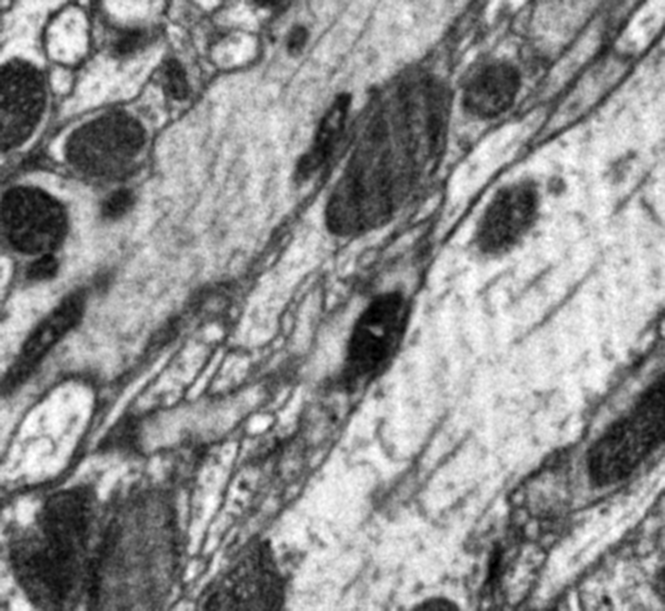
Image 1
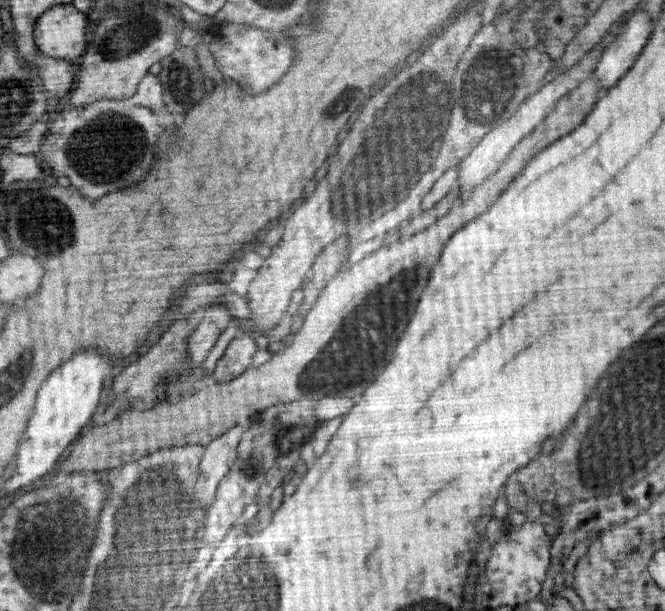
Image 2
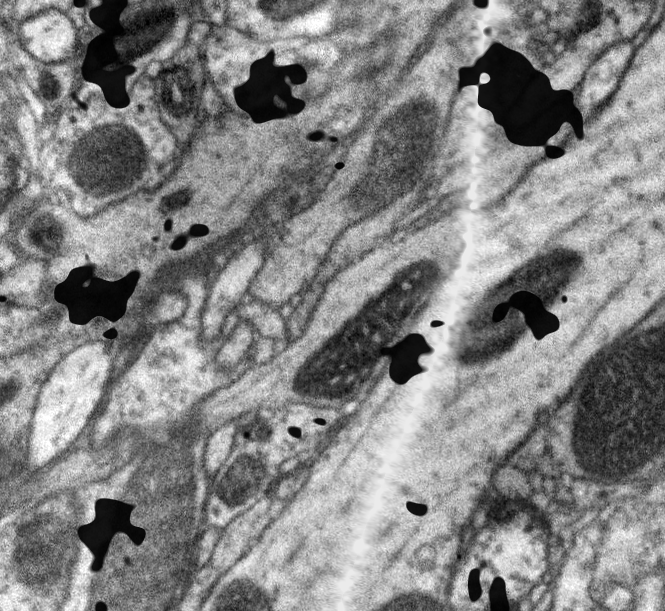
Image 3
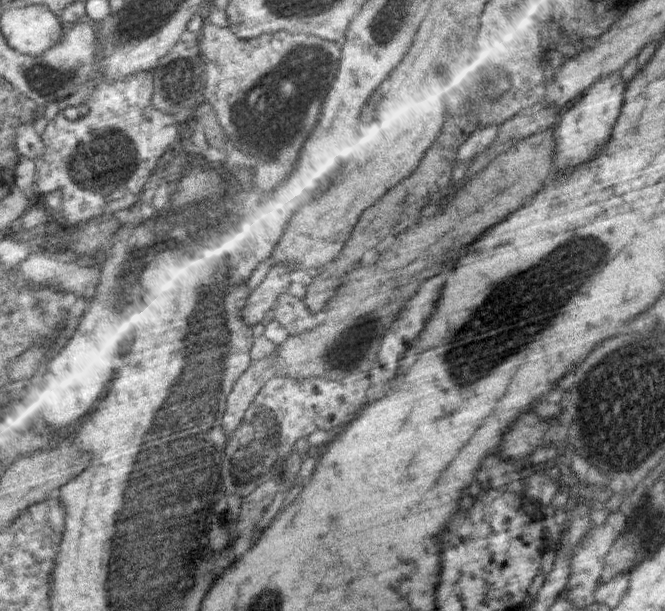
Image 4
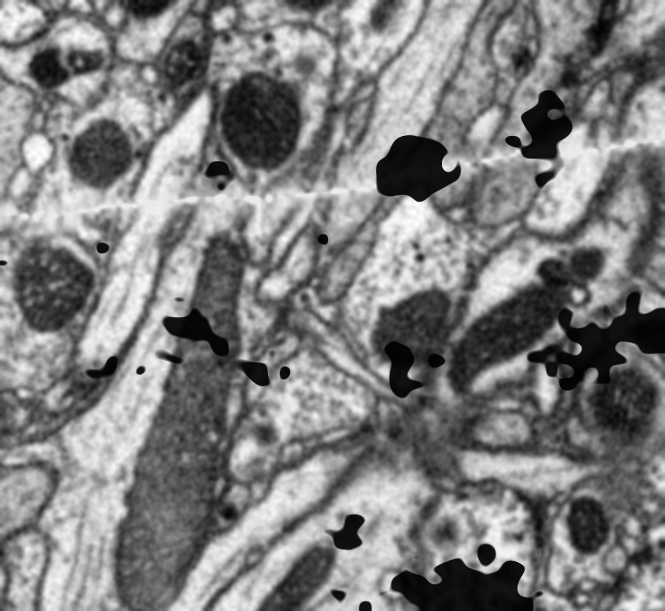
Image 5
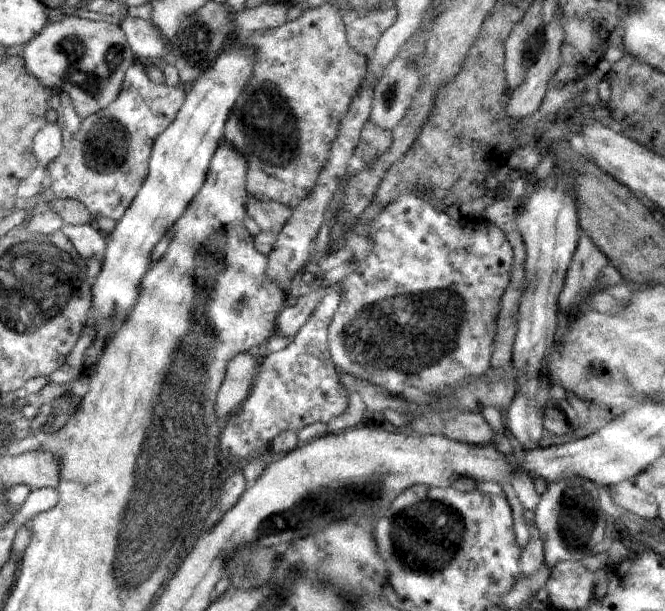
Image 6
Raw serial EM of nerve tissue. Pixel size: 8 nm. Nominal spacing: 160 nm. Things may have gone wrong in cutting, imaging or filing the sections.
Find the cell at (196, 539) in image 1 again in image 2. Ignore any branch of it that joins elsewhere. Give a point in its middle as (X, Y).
(220, 457)

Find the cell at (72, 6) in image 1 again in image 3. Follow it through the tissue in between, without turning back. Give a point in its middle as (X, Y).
(51, 36)

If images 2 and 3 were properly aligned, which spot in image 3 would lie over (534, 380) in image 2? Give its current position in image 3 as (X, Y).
(536, 372)

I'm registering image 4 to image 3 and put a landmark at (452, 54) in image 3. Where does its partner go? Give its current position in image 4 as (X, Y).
(444, 52)

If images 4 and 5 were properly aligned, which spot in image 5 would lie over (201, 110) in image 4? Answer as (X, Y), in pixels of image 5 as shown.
(199, 105)

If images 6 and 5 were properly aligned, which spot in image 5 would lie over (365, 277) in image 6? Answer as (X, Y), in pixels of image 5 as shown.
(375, 276)

